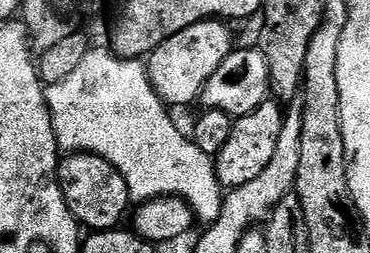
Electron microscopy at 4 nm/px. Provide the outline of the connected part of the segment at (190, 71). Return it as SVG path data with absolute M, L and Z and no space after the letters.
M211 17L202 23L188 25L188 29L180 29L180 33L168 37L168 41L150 52L146 63L146 76L167 108L186 107L199 100L208 77L212 77L212 73L220 69L224 57L231 53L230 31L226 27L229 26L225 22Z

